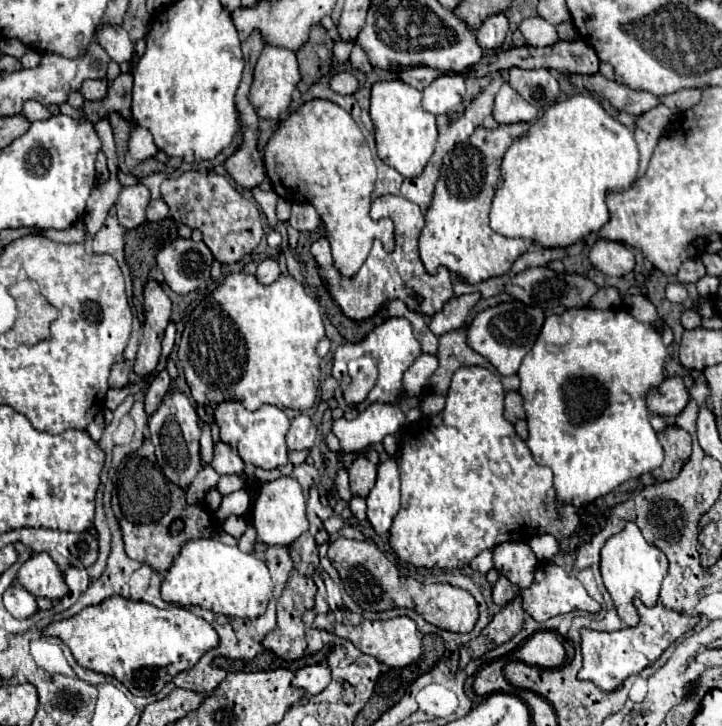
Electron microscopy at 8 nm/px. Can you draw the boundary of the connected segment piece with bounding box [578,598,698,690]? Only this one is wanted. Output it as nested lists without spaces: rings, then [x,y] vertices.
[[[638,598],[634,606],[640,614],[640,622],[634,628],[622,628],[614,632],[598,632],[590,628],[582,628],[582,658],[584,666],[578,672],[580,680],[590,680],[602,690],[616,690],[628,676],[642,672],[646,666],[656,662],[656,658],[680,636],[692,630],[698,622],[696,616],[686,616],[676,610],[668,610],[662,604],[646,608]]]

